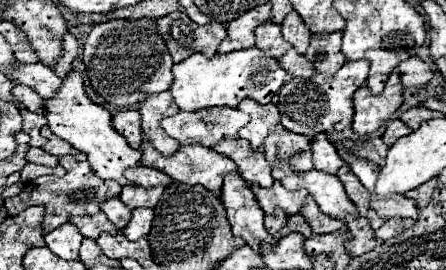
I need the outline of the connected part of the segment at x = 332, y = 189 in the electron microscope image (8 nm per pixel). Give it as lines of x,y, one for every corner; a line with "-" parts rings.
280,164
272,170
272,176
282,182
284,188
298,190
306,188
310,196
316,200
320,210
336,220
346,220
346,216
358,218
358,210
354,204
350,204
350,198
344,192
342,182
338,176
320,172
320,170
310,170
310,172
292,172
288,164

